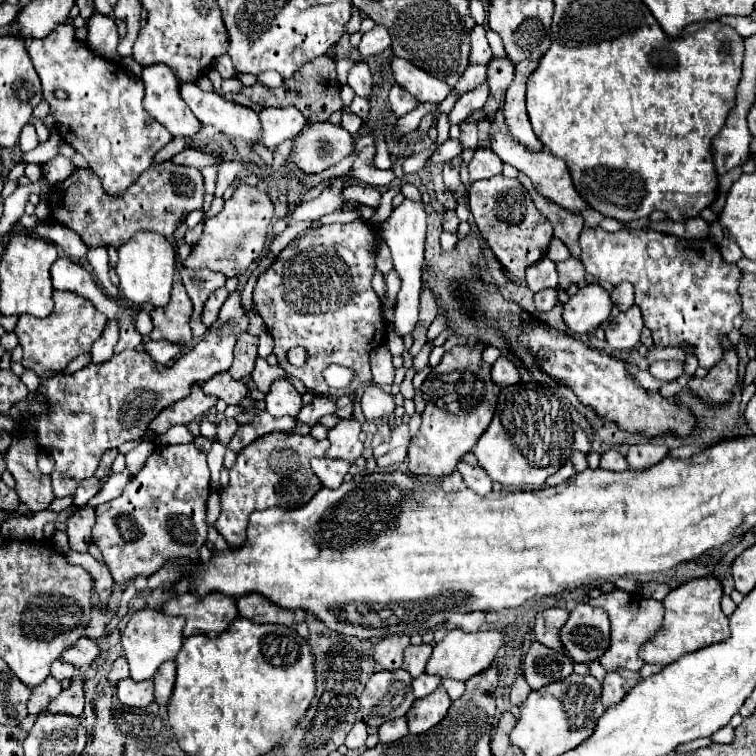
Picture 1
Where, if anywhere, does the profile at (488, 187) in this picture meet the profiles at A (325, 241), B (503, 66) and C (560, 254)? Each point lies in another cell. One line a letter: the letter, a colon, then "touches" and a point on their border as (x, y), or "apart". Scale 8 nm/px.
A: apart
B: apart
C: touches (548, 247)

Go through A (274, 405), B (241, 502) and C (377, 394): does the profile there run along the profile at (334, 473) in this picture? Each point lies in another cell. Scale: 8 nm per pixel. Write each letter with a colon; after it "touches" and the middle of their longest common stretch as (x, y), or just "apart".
A: apart
B: touches (312, 469)
C: apart

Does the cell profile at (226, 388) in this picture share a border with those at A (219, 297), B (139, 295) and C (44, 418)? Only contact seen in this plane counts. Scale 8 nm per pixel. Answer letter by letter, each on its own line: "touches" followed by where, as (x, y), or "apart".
A: apart
B: apart
C: touches (216, 373)

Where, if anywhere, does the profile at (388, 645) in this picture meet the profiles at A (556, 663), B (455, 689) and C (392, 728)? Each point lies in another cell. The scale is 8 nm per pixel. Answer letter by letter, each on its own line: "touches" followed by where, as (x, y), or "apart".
A: apart
B: apart
C: apart

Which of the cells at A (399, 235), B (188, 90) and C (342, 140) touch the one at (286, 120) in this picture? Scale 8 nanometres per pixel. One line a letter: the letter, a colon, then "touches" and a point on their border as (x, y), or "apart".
A: apart
B: touches (260, 125)
C: touches (301, 130)

